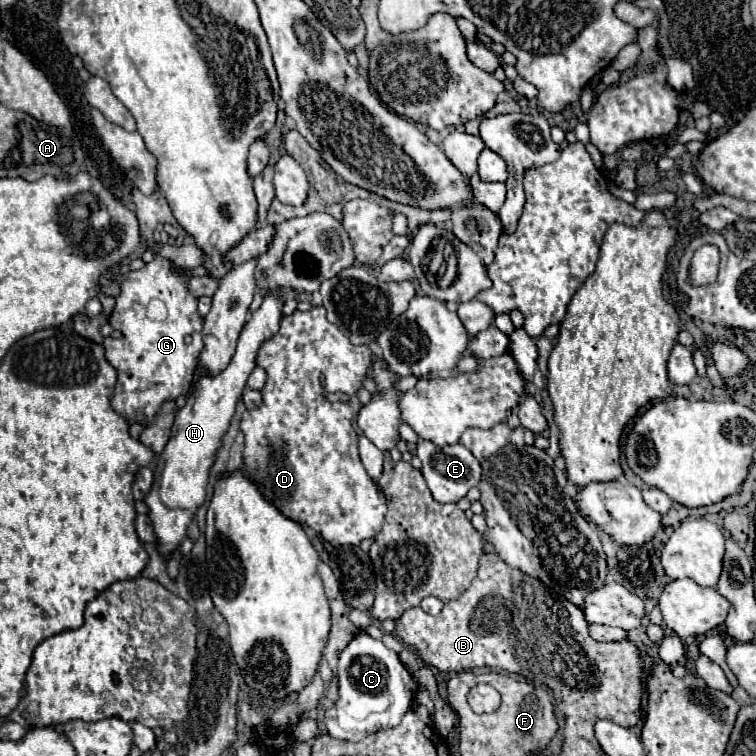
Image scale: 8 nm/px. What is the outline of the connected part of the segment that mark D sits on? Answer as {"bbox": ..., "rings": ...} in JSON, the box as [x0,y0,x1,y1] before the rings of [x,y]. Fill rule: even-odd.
{"bbox":[241,307,387,547],"rings":[[[313,307],[305,313],[295,311],[281,319],[279,331],[261,343],[257,351],[257,365],[267,371],[267,383],[263,387],[263,405],[243,413],[241,431],[245,435],[243,471],[259,485],[269,501],[273,501],[283,515],[293,521],[307,523],[333,547],[359,545],[363,539],[371,539],[383,527],[387,511],[383,493],[369,479],[357,451],[357,433],[353,419],[357,417],[361,403],[357,389],[367,375],[373,361],[373,353],[367,345],[353,345],[335,325],[325,317],[325,307]],[[323,393],[345,393],[349,401],[329,401]]]}

